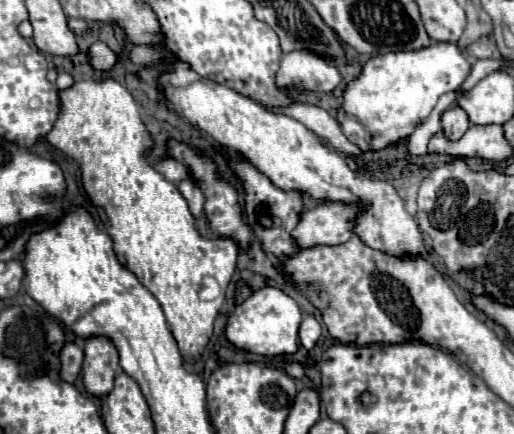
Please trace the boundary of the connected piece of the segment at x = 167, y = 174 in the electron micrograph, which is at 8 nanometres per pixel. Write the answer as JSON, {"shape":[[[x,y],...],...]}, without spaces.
{"shape":[[[172,158],[162,160],[162,162],[156,162],[154,168],[156,168],[168,182],[172,182],[172,184],[182,182],[182,180],[188,178],[188,170],[186,170],[180,162],[176,162],[176,160],[172,160]]]}

